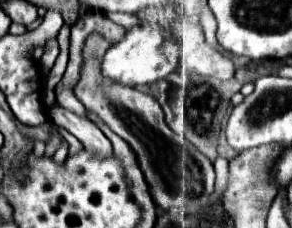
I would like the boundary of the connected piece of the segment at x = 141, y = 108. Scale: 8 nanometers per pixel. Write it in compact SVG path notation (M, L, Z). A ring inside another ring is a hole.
M92 33L82 49L82 71L80 79L74 87L76 97L84 103L86 109L94 111L116 135L120 135L136 153L138 165L146 177L146 183L150 185L150 193L154 203L160 209L172 209L172 207L206 207L212 201L214 191L214 167L198 153L190 143L180 145L176 141L176 135L170 131L170 127L164 123L162 109L158 101L138 89L130 89L126 85L120 85L108 77L102 75L102 59L104 53L110 49L110 41L100 35ZM174 169L176 169L176 183L174 181Z

